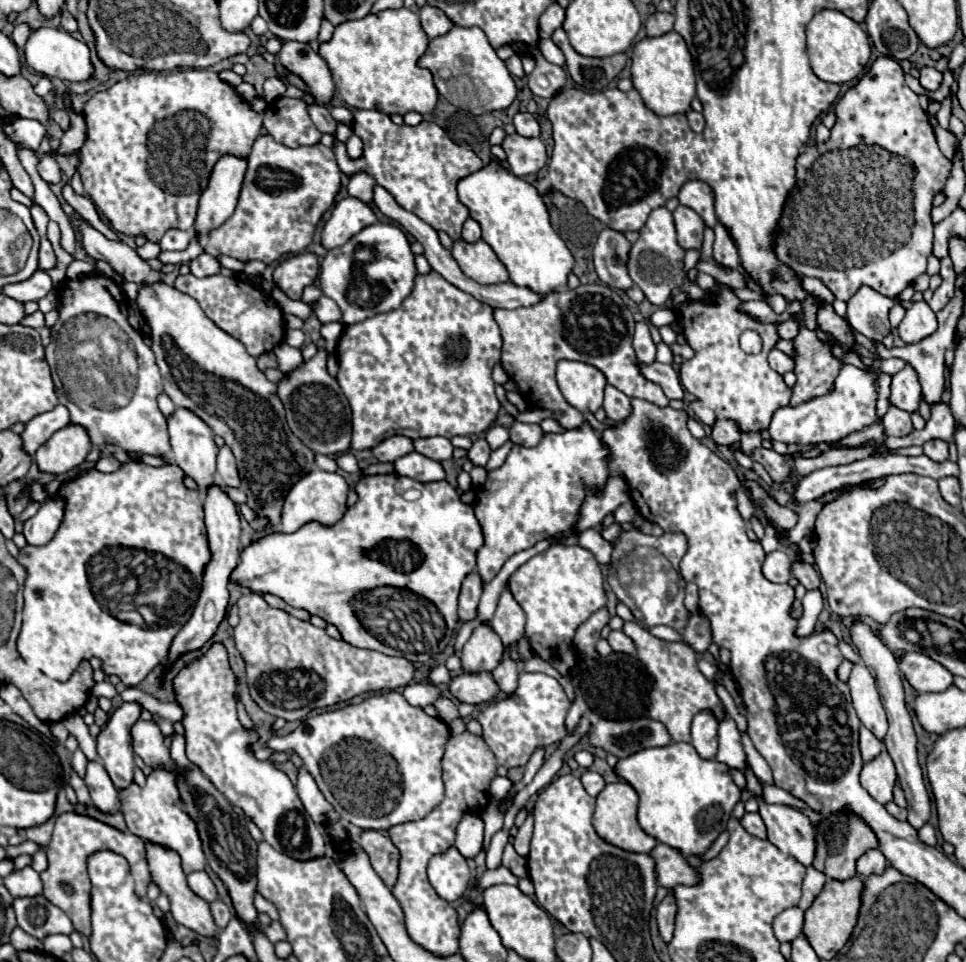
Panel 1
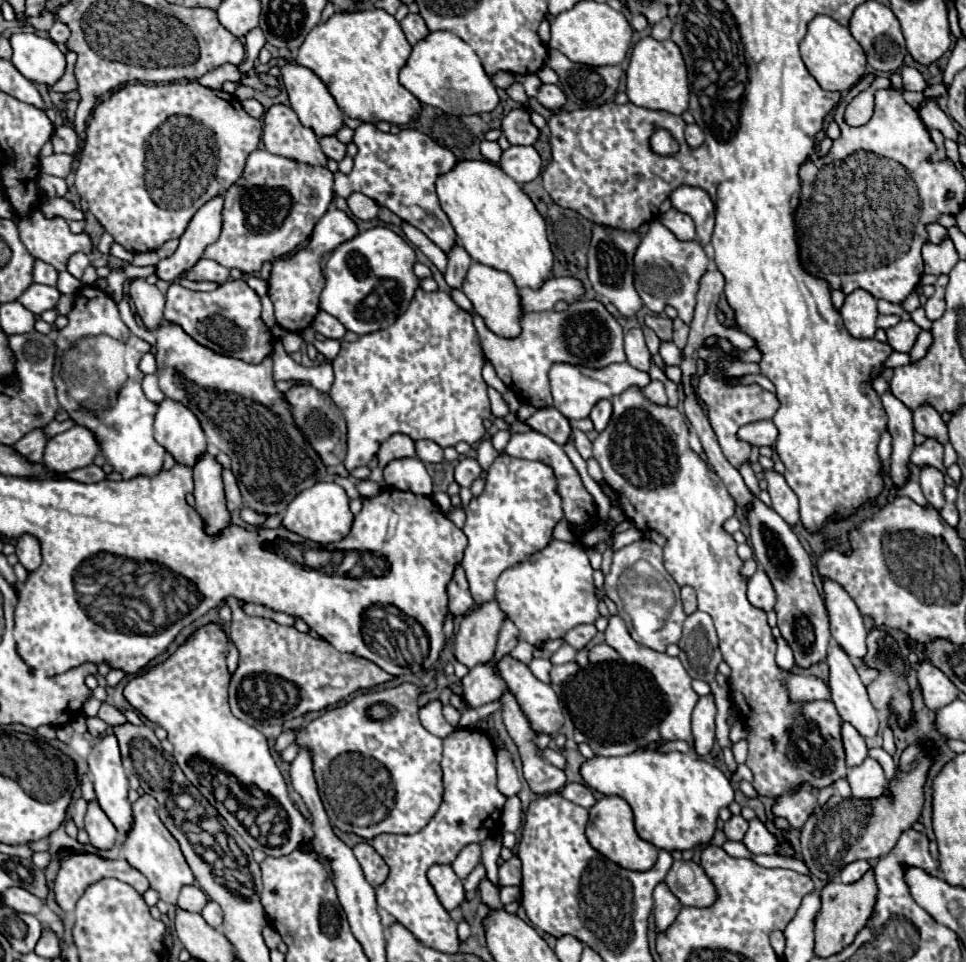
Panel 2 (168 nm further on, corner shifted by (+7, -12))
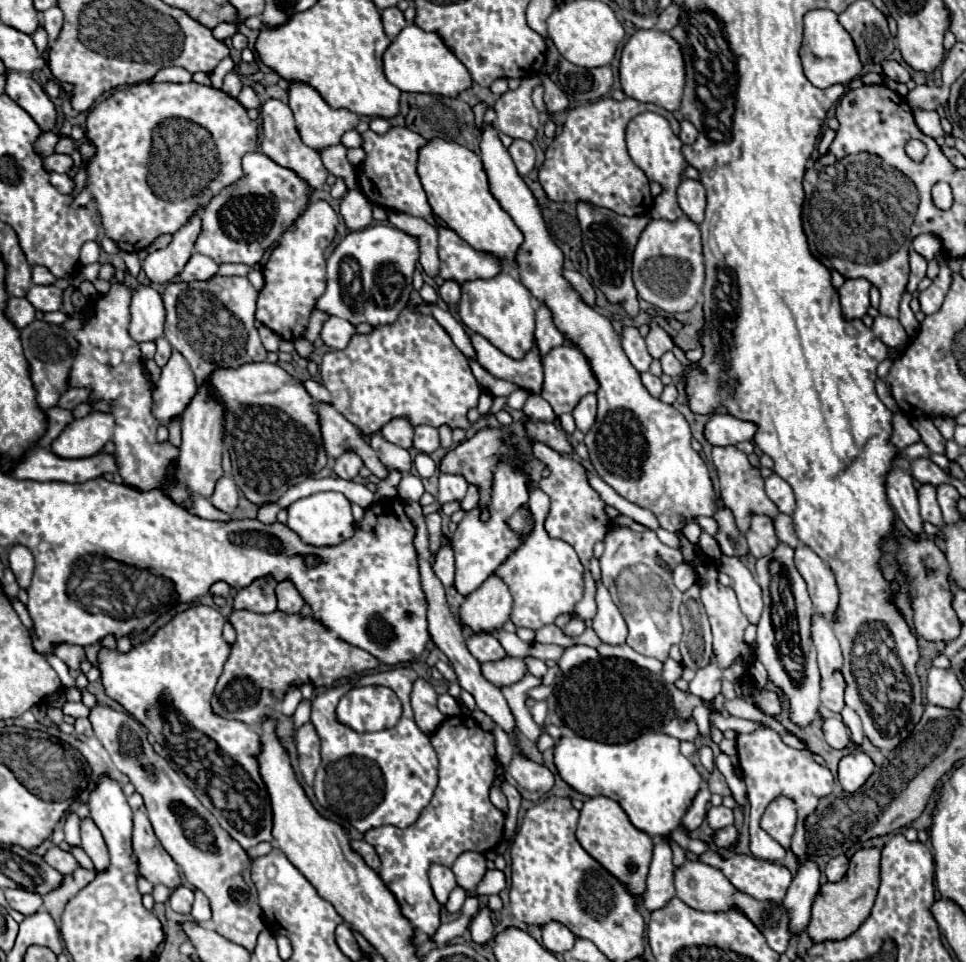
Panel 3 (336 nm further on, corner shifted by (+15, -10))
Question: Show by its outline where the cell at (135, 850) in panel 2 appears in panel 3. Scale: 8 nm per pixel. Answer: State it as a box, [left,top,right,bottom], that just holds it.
[133,809,181,889]

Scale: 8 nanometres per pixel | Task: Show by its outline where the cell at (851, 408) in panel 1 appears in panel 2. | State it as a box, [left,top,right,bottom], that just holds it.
[737,421,777,447]

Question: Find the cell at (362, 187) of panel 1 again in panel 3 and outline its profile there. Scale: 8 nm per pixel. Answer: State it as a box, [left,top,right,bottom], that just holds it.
[341,189,371,231]

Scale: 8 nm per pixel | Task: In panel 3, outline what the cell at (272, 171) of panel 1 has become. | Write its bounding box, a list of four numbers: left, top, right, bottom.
[195,151,315,265]

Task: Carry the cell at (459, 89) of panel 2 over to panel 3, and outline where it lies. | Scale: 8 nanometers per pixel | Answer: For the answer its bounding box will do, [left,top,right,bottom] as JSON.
[381,7,473,97]

